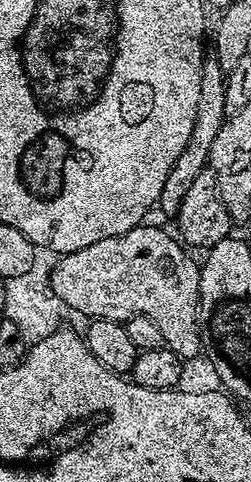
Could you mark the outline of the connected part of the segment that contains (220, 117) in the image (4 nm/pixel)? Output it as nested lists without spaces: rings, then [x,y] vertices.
[[[202,59],[201,77],[199,78],[199,108],[195,110],[195,126],[191,126],[191,138],[187,138],[187,146],[183,146],[183,154],[173,157],[171,174],[165,175],[163,186],[159,189],[159,208],[169,214],[176,214],[187,190],[191,187],[191,182],[195,182],[195,178],[199,178],[199,174],[208,169],[211,142],[215,142],[215,137],[218,136],[219,130],[225,125],[227,119],[225,110],[226,75],[216,59]]]

